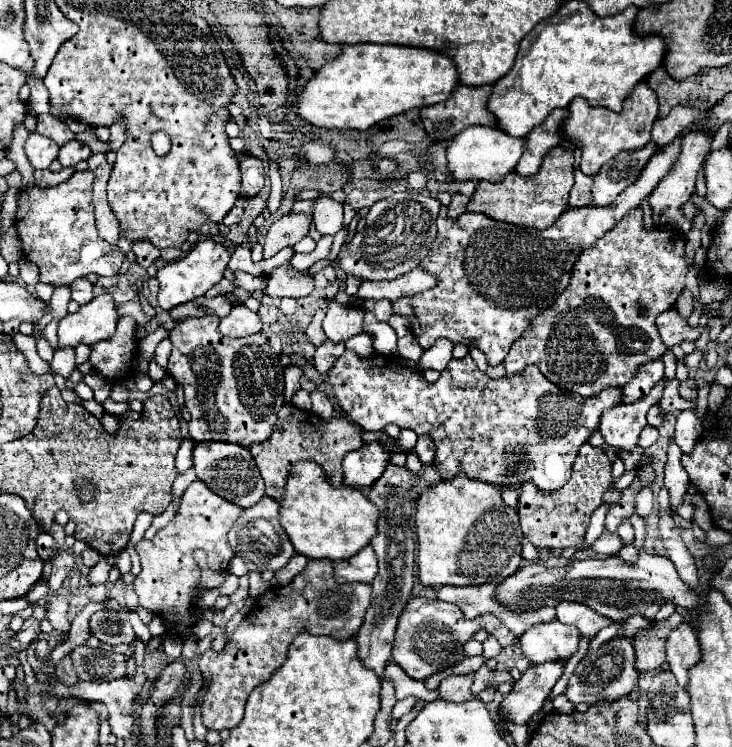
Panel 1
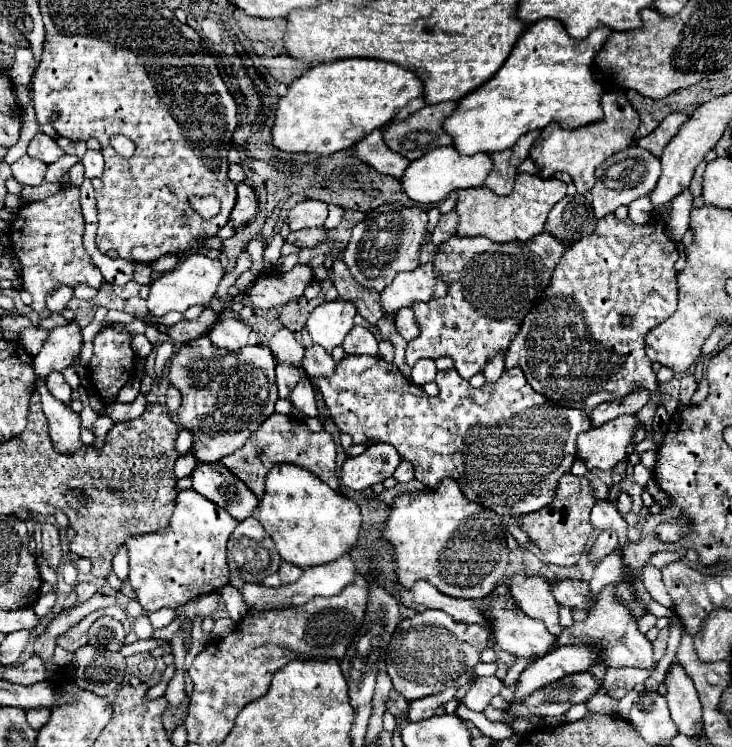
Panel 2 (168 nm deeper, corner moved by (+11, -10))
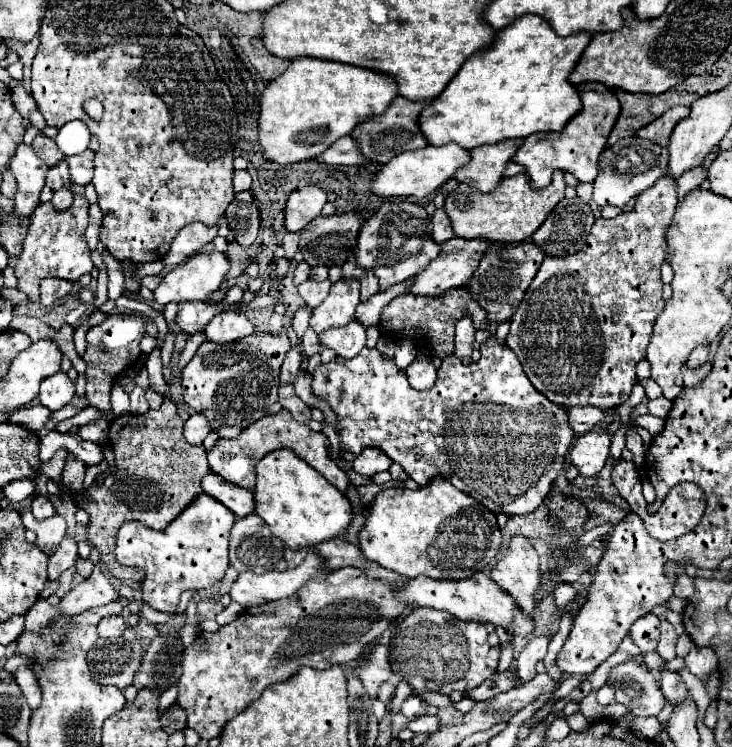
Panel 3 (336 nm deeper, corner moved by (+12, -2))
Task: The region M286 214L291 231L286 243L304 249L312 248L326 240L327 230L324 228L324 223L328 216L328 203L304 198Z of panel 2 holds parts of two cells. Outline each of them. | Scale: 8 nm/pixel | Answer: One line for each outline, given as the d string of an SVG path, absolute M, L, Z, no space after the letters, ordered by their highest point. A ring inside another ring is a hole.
M304 198L304 200L297 203L286 214L290 231L319 228L324 226L327 220L328 203L318 199Z
M306 228L298 231L291 231L287 236L286 243L290 243L295 247L304 249L305 247L314 247L326 240L326 228Z

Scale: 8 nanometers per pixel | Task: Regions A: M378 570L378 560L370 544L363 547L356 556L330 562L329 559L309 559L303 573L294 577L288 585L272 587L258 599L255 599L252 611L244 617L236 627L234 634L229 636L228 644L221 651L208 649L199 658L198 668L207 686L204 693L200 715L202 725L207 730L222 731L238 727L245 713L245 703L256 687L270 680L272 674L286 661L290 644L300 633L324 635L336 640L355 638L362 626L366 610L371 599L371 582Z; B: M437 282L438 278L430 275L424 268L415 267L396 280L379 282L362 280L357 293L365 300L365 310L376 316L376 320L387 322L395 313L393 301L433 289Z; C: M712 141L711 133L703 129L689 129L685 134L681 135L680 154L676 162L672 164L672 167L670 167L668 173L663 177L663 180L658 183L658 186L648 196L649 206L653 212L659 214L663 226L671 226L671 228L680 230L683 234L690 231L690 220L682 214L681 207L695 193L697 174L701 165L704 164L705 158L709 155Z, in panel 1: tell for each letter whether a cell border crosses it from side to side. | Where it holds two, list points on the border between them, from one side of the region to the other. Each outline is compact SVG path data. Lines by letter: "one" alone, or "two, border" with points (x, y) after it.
A: two, border (332, 562), (332, 575), (338, 582), (358, 581), (370, 584)
B: two, border (365, 300), (387, 298), (392, 302)
C: one

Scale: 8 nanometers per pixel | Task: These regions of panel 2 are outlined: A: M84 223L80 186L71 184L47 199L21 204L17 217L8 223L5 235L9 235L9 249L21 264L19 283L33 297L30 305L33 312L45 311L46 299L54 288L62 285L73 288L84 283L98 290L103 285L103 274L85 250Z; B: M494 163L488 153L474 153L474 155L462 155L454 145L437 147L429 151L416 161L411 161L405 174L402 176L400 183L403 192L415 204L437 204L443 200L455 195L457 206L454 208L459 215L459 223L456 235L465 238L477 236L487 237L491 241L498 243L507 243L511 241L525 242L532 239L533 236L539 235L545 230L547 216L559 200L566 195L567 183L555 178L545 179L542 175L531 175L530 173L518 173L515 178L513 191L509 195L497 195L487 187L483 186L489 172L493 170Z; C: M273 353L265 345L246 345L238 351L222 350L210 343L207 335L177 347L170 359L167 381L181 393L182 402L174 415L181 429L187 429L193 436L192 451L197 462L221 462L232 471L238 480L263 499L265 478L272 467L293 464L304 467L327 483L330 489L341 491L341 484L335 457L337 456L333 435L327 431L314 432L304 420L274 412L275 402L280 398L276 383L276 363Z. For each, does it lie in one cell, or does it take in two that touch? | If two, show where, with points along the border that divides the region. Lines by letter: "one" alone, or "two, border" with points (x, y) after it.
A: one
B: two, border (482, 186), (460, 188), (455, 194)
C: two, border (274, 412), (248, 437), (243, 446), (227, 454), (219, 461)

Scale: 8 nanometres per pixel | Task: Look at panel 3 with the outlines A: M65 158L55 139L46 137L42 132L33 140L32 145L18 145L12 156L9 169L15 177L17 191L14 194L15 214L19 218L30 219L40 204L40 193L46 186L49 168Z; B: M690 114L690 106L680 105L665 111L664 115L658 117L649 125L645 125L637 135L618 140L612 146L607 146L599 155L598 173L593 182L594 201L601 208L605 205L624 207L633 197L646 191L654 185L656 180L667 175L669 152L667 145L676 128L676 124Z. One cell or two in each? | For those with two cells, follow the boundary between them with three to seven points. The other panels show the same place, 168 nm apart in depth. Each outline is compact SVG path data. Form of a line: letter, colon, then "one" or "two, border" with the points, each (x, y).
A: two, border (31, 145), (35, 154), (48, 168)
B: two, border (636, 136), (647, 138), (666, 147)

